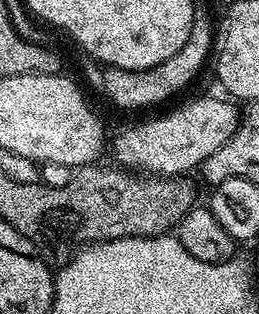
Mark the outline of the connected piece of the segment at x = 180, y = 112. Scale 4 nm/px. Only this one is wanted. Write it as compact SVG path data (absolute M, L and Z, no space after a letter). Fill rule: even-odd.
M197 97L171 110L166 117L157 117L145 126L133 125L123 130L117 137L116 164L129 171L141 170L163 177L185 175L188 169L196 170L204 165L207 158L215 155L215 151L231 139L239 124L238 106L221 97Z

